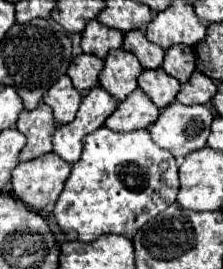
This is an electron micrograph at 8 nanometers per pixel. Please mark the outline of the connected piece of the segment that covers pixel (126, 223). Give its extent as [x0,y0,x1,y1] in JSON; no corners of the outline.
[53,127,179,243]

